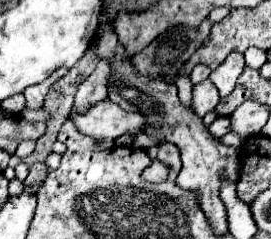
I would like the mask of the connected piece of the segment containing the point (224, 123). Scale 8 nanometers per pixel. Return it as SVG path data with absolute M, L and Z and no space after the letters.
M219 116L219 118L209 126L209 130L211 130L211 134L213 134L215 138L225 136L225 134L231 130L231 120L229 120L229 116Z

